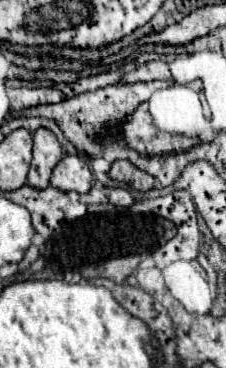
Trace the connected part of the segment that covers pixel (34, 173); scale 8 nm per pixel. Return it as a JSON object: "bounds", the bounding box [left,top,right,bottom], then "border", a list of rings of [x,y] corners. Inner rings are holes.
{"bounds":[29,128,61,190],"border":[[[45,128],[37,130],[33,134],[33,162],[29,170],[29,186],[39,190],[47,188],[51,172],[61,158],[61,144],[57,142],[57,138]]]}

